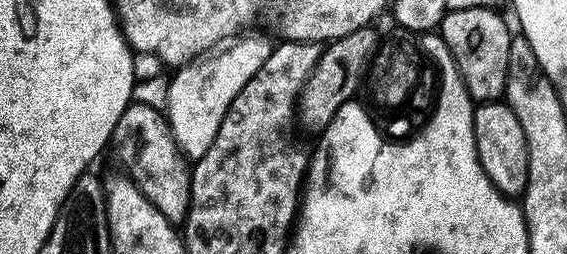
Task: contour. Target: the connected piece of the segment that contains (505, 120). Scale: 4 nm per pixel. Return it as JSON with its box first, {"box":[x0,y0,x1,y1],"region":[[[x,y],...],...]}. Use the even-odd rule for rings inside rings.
{"box":[474,100,528,199],"region":[[[501,100],[488,101],[479,104],[474,110],[474,142],[480,163],[488,175],[488,179],[503,195],[518,199],[526,192],[528,184],[528,151],[526,150],[526,140],[524,139],[524,127],[520,127],[520,119],[510,110],[509,105]]]}

